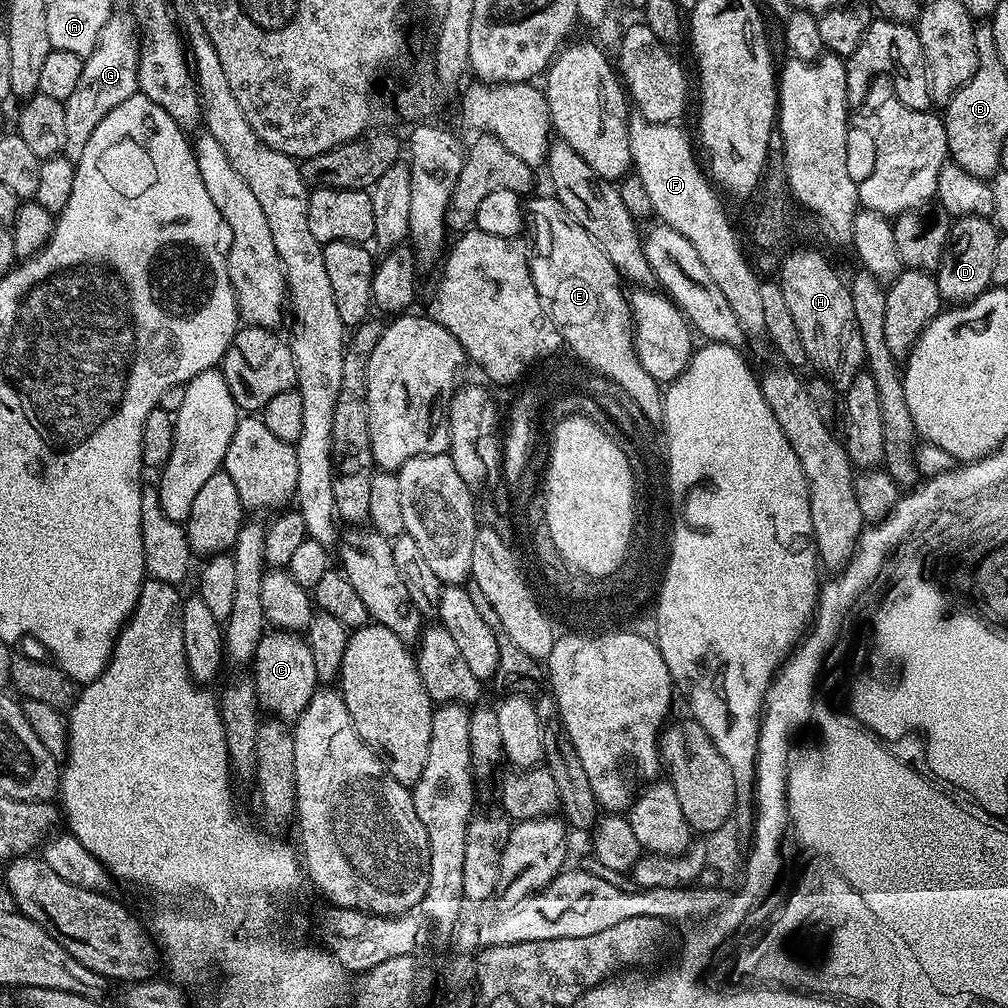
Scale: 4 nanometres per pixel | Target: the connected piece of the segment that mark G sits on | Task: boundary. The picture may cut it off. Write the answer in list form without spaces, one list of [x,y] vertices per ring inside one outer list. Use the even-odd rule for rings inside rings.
[[[113,11],[110,22],[102,28],[98,36],[98,46],[84,57],[82,78],[74,88],[74,94],[64,101],[66,110],[66,146],[63,155],[72,163],[79,163],[82,153],[98,127],[98,122],[114,110],[114,106],[122,106],[126,98],[137,95],[140,83],[138,82],[138,62],[140,61],[140,42],[138,25],[135,15],[131,11]]]

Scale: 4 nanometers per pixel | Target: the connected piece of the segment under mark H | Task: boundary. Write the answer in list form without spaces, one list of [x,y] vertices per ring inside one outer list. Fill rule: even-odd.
[[[800,246],[789,251],[788,256],[780,264],[778,283],[782,294],[786,297],[786,306],[798,325],[798,334],[802,334],[802,346],[806,346],[808,364],[816,367],[815,371],[825,380],[836,385],[837,389],[847,390],[857,372],[865,367],[862,334],[858,334],[858,322],[854,318],[854,302],[847,283],[840,281],[838,273],[832,269],[832,264],[817,249],[812,246]]]

